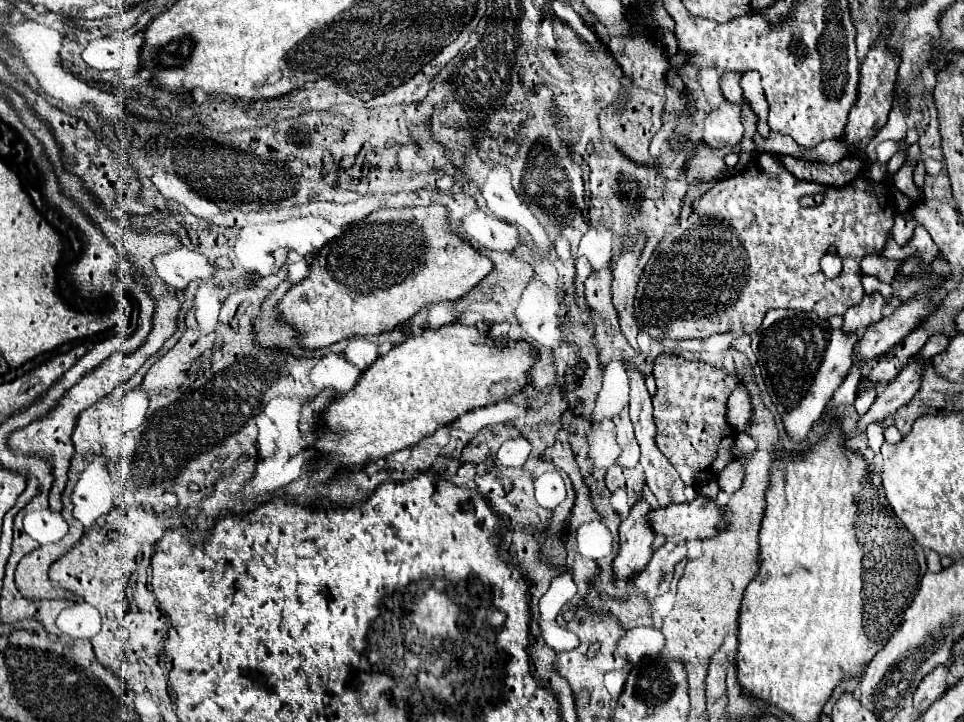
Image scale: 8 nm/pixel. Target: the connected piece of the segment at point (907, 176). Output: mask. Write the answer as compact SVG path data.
M902 165L900 171L894 175L894 185L896 185L896 189L900 189L900 191L912 201L917 201L922 197L922 194L914 194L913 173L914 167Z

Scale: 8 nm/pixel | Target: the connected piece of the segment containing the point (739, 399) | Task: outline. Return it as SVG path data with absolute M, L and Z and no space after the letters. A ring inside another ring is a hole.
M736 389L728 399L728 423L730 427L748 427L752 417L750 397L744 389Z

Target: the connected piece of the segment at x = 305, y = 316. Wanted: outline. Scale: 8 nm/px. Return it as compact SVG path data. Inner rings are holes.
M430 205L430 207L404 207L404 209L378 209L374 213L370 213L368 217L364 217L360 223L354 223L348 231L344 231L340 237L334 237L332 243L328 243L326 247L322 247L314 259L314 263L310 265L310 273L308 277L304 277L300 283L296 283L278 303L276 307L276 317L286 323L294 333L296 333L296 341L304 351L314 351L320 347L328 347L336 341L342 339L350 339L356 335L380 335L380 333L388 333L394 327L406 323L408 319L412 319L422 307L432 305L432 303L440 303L440 301L456 301L460 299L464 293L468 293L478 281L482 281L488 273L492 271L492 263L488 261L488 257L484 257L482 253L478 253L476 249L472 249L468 243L460 241L446 223L446 209L440 205Z

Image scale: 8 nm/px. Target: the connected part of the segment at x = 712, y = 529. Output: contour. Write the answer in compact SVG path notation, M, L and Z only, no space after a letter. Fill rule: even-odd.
M700 495L692 503L658 507L648 513L648 523L656 535L666 535L666 541L686 543L690 539L714 537L724 521L714 501Z

